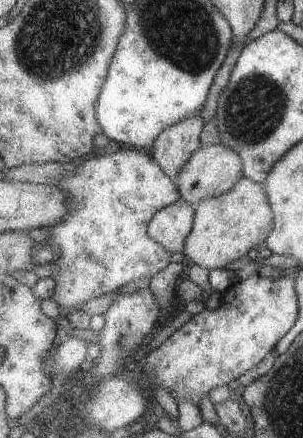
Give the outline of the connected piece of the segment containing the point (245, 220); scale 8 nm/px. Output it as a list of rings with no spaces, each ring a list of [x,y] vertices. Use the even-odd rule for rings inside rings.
[[[250,179],[237,185],[222,196],[203,200],[196,206],[194,230],[186,239],[184,254],[191,263],[209,270],[225,269],[249,250],[264,245],[274,230],[274,211],[270,206],[266,188]]]

